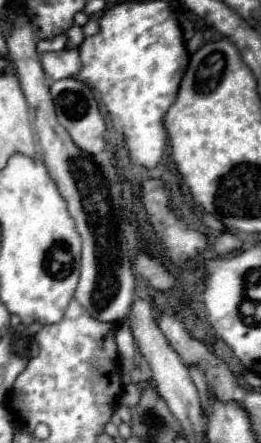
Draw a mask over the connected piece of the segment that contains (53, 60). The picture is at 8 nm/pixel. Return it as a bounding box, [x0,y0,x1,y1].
[41,49,81,81]

